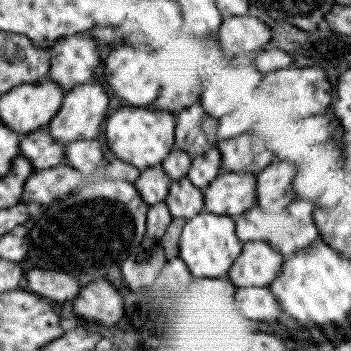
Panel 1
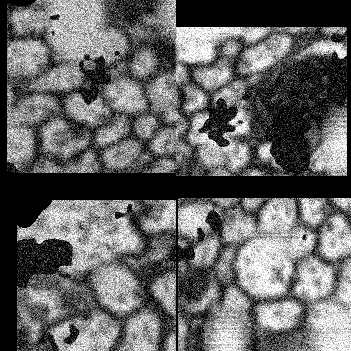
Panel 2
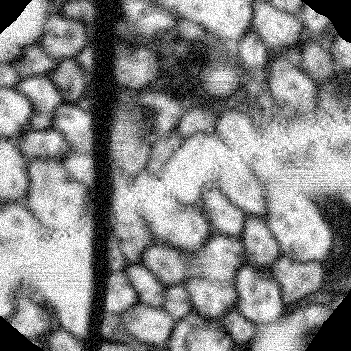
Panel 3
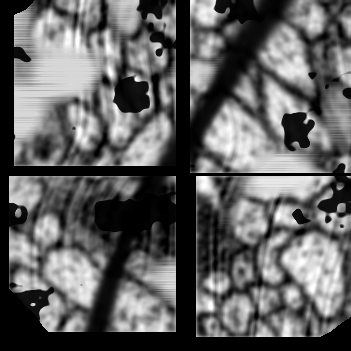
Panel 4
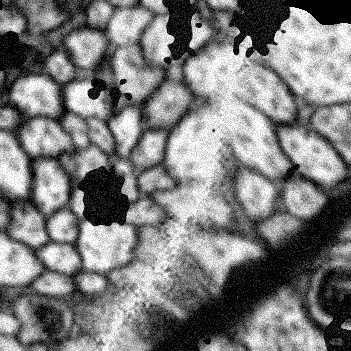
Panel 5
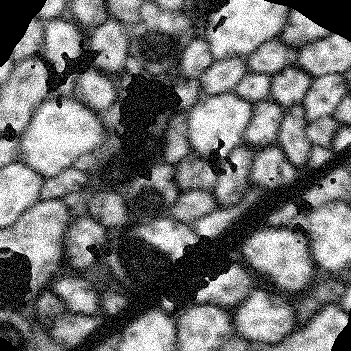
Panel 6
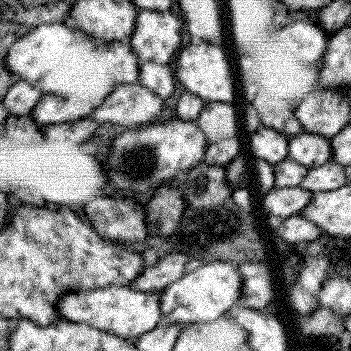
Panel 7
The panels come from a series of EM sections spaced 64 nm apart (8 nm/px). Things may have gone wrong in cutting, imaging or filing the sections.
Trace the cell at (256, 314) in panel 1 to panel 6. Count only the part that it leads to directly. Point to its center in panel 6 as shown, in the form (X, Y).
(196, 58)

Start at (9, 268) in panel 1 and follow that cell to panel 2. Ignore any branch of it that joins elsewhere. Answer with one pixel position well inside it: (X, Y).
(237, 152)

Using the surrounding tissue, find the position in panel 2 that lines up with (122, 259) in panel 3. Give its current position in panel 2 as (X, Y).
(93, 142)

